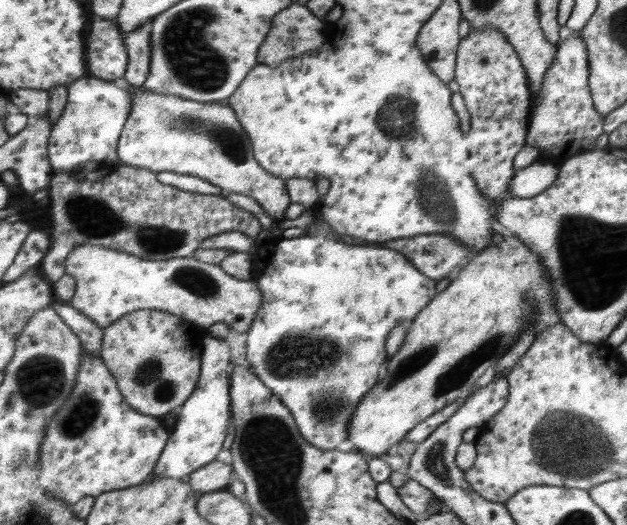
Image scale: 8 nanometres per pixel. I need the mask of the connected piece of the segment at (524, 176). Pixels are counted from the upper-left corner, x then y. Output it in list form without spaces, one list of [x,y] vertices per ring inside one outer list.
[[[534,162],[528,167],[513,172],[509,192],[520,199],[540,197],[557,178],[559,167],[548,162]]]

